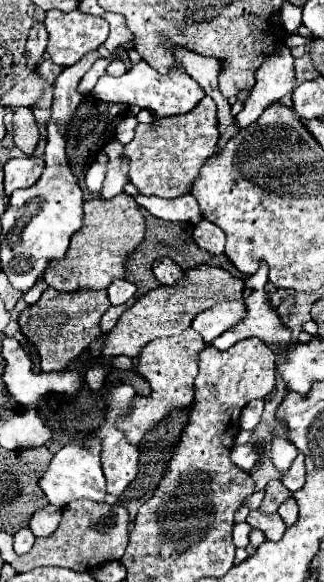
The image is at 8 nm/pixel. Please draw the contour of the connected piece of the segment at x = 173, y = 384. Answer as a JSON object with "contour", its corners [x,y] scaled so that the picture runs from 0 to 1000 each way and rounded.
{"contour":[[[586,562],[556,576],[531,576],[531,579],[500,579],[500,582],[475,582],[469,589],[457,589],[438,607],[432,607],[432,624],[414,627],[410,617],[395,613],[346,613],[346,617],[309,617],[315,627],[290,627],[272,634],[265,641],[265,658],[284,672],[302,674],[324,656],[330,646],[349,636],[414,636],[432,644],[451,648],[451,655],[469,665],[469,679],[457,686],[420,680],[407,698],[407,710],[383,720],[370,720],[364,737],[389,744],[395,758],[407,765],[426,765],[426,758],[444,751],[444,744],[457,737],[475,734],[475,727],[500,723],[525,703],[562,703],[580,699],[593,692],[599,682],[599,648],[611,644],[611,607],[630,600],[630,586],[617,582],[617,576],[605,576],[605,569]]]}

